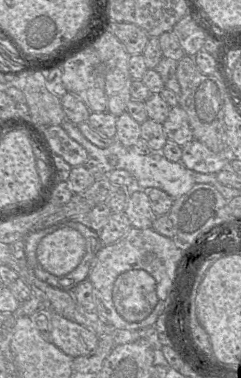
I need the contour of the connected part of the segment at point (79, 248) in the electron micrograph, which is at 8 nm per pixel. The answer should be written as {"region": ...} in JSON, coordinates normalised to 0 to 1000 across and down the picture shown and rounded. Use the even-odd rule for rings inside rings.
{"region":[[[253,601],[195,619],[149,659],[158,698],[228,730],[311,714],[361,659],[349,622],[299,601]]]}

